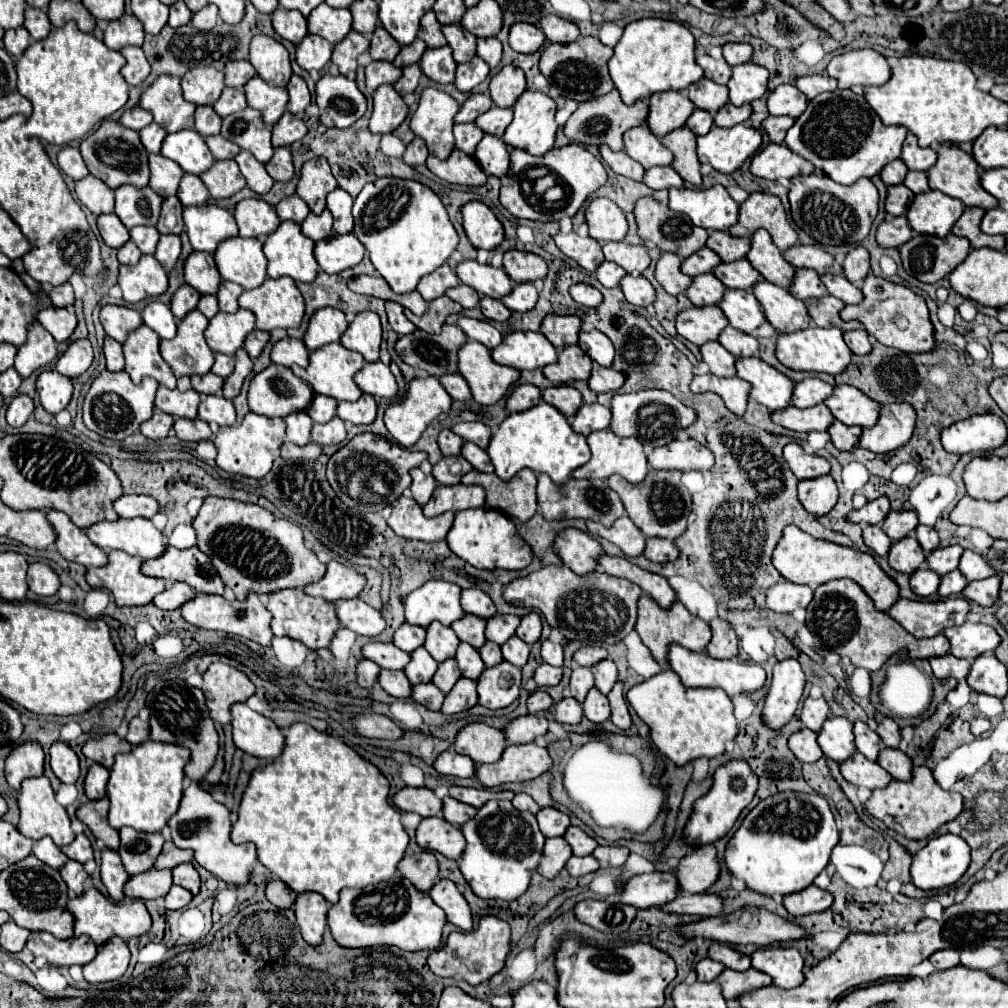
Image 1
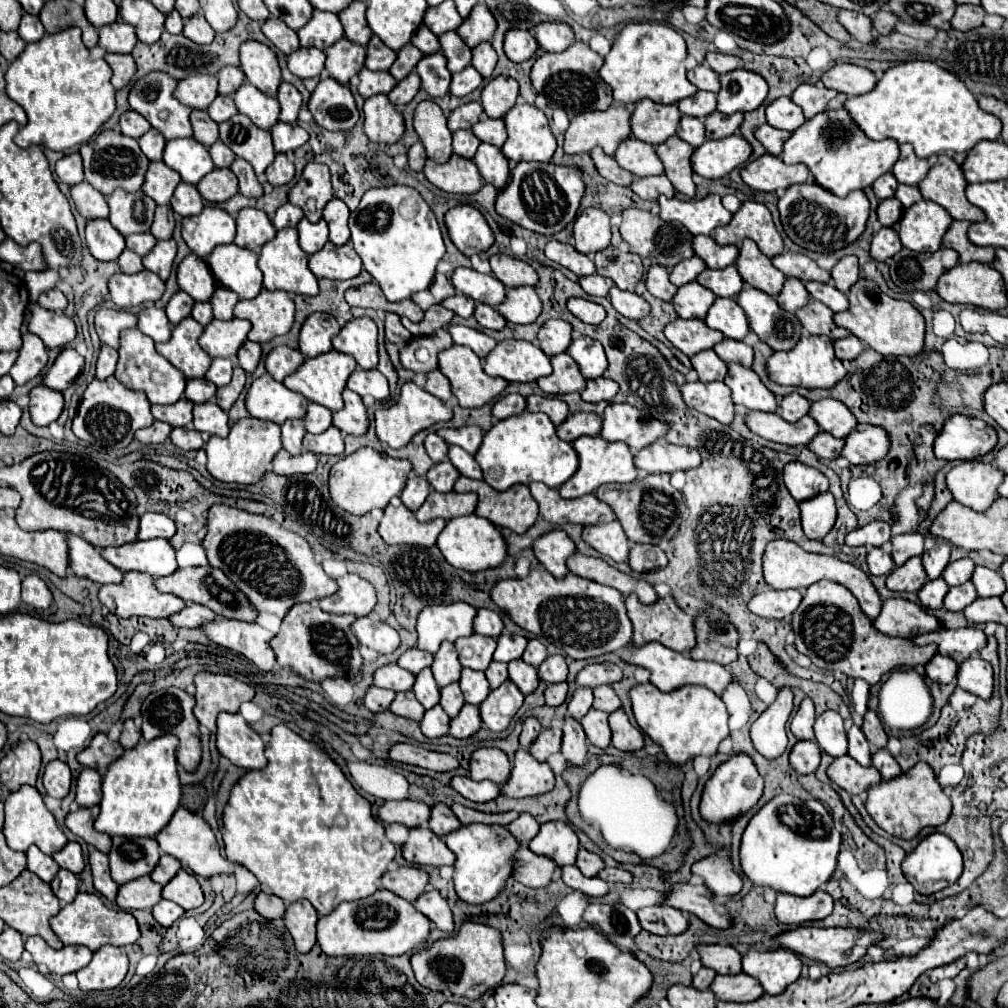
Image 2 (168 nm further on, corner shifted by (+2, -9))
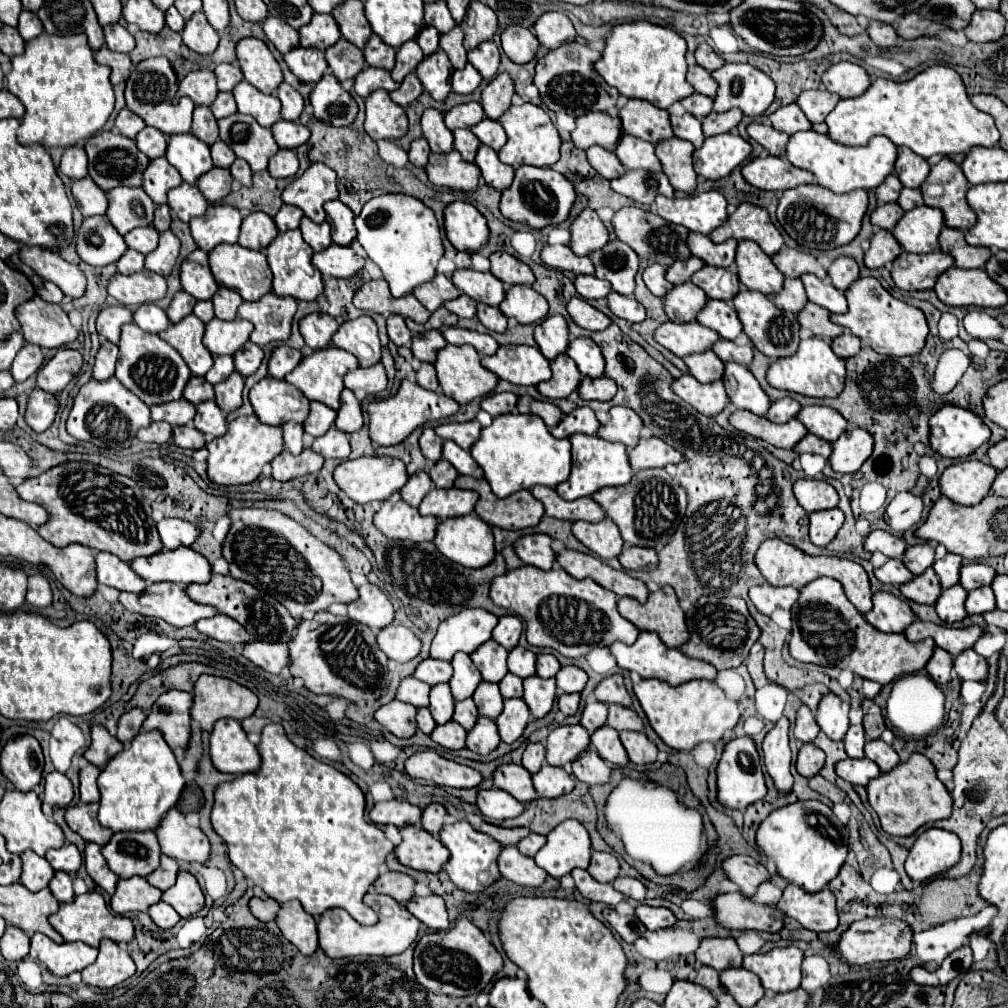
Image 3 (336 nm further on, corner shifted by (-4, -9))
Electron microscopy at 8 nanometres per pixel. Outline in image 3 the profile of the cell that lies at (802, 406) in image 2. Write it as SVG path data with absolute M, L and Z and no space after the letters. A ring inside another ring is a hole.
M785 397L785 399L779 399L775 403L771 403L769 411L767 411L767 419L773 421L773 423L787 423L789 419L793 419L797 415L797 411L801 409L801 405L791 399L791 397Z

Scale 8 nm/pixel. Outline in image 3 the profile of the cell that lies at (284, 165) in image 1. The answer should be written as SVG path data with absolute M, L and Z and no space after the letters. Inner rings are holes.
M279 149L271 159L269 159L269 175L275 179L281 177L293 177L299 169L299 161L293 149Z

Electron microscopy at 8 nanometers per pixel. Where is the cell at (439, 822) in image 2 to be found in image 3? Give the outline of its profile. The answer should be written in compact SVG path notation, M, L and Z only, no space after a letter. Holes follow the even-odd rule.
M431 803L423 809L423 819L421 819L421 827L427 831L427 833L433 833L437 835L441 831L441 827L445 825L445 817L447 817L447 811L443 805L439 803Z

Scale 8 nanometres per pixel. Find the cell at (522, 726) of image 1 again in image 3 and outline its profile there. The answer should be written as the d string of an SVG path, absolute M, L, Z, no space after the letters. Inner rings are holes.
M561 725L555 727L545 743L547 763L553 767L563 767L573 763L589 749L589 733L581 725Z

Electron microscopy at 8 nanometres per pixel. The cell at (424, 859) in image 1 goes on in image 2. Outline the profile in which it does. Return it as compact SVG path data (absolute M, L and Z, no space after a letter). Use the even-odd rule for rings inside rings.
M399 867L395 871L387 871L381 879L383 887L389 891L395 891L407 901L417 901L419 895L425 893L425 887L429 883L429 873L419 867Z

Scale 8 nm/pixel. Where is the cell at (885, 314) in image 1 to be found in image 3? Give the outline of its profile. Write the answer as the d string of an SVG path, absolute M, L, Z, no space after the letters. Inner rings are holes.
M873 277L855 279L855 283L851 283L851 287L847 287L845 297L849 303L847 313L831 315L829 319L833 323L849 329L861 341L867 341L873 351L877 351L881 355L901 357L901 355L915 355L923 349L925 337L929 333L925 315L917 307L911 307L911 305L895 299L893 295L889 295L877 279L873 279Z

